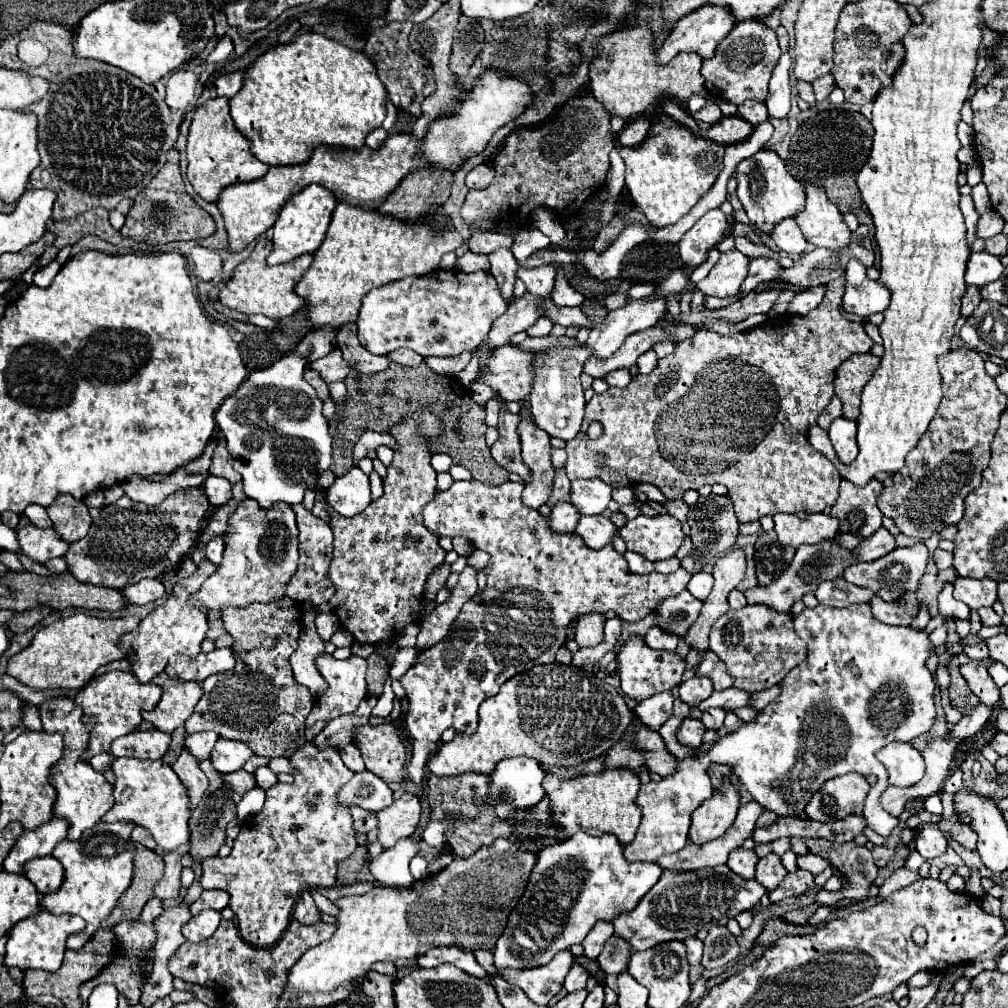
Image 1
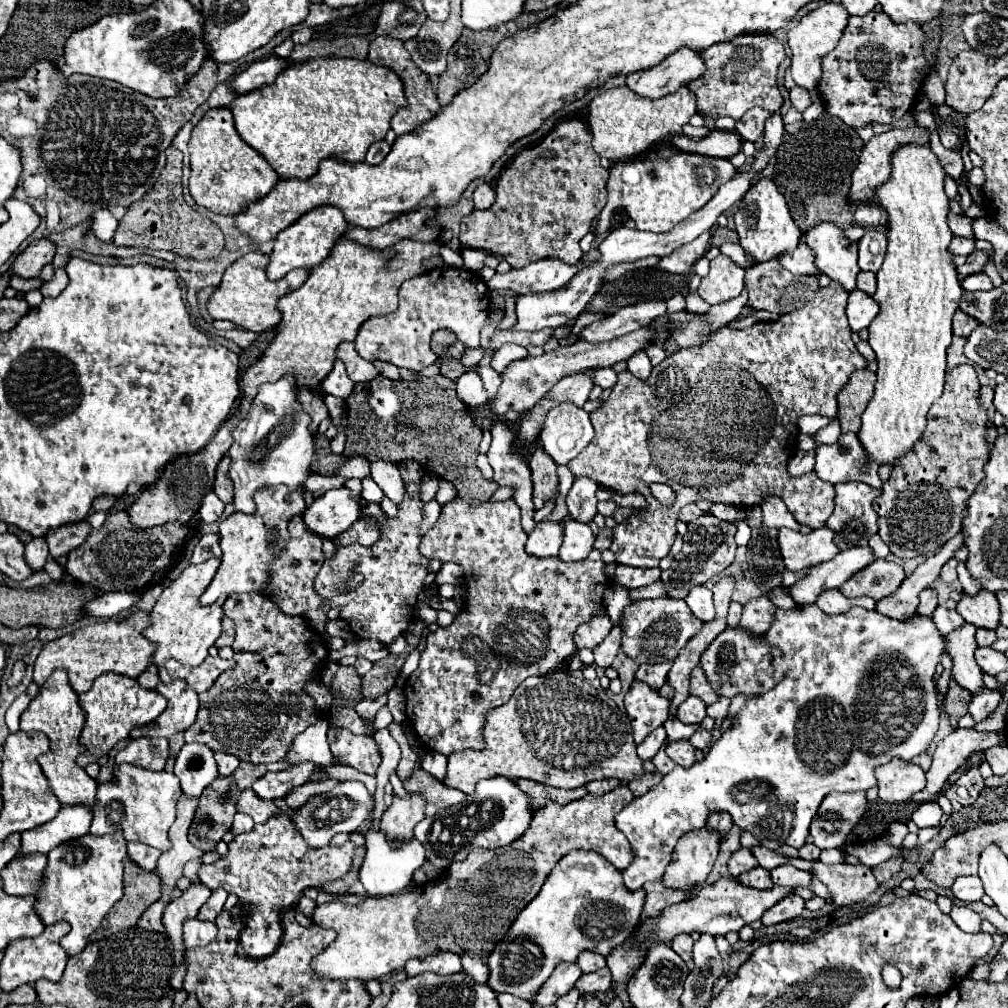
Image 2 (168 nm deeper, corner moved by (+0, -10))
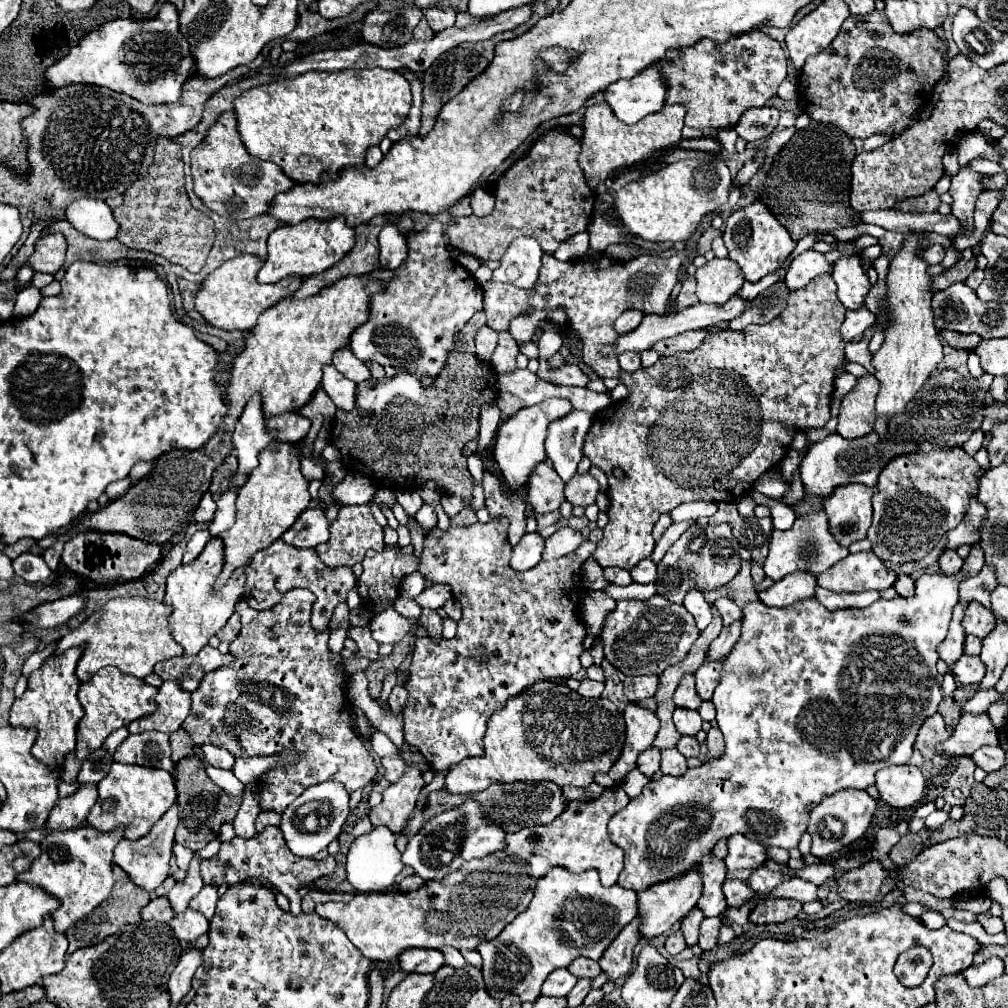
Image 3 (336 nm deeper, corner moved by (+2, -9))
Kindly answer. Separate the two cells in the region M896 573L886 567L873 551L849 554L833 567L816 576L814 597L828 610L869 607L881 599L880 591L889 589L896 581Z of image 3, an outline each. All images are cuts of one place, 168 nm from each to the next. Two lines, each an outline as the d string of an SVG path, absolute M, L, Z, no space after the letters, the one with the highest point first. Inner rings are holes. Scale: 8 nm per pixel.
M873 551L849 554L833 567L816 576L817 586L837 593L863 593L889 589L896 573L886 567Z
M820 586L815 587L814 597L822 606L832 611L869 607L875 601L881 599L880 593L875 590L864 591L863 593L837 593Z

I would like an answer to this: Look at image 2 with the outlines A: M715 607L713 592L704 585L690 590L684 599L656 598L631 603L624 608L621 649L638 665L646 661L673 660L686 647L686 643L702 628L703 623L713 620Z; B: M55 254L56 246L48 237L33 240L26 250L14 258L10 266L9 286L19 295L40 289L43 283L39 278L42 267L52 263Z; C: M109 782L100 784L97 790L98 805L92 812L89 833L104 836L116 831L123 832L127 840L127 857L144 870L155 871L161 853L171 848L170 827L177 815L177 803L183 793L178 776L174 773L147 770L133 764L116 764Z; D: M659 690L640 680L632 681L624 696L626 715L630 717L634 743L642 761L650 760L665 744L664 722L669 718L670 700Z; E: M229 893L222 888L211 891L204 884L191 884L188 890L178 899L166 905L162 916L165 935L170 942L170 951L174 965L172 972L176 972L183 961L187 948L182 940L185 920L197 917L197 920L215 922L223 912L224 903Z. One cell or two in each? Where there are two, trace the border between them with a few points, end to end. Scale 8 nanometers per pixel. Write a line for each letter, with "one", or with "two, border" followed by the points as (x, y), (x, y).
A: two, border (684, 599), (689, 609), (703, 622)
B: two, border (11, 275), (14, 274), (23, 278), (38, 277)
C: two, border (127, 843), (129, 841), (142, 841), (156, 847), (161, 852)
D: two, border (663, 725), (656, 727), (636, 744)
E: two, border (212, 891), (199, 908), (197, 916)

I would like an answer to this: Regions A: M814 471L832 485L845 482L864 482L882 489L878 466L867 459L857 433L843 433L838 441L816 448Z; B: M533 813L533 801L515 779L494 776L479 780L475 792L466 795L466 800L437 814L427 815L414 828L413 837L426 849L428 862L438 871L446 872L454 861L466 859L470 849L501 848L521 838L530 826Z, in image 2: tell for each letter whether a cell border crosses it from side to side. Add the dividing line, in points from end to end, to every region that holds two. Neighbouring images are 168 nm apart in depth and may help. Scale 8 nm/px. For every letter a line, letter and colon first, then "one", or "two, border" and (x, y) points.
A: one
B: one

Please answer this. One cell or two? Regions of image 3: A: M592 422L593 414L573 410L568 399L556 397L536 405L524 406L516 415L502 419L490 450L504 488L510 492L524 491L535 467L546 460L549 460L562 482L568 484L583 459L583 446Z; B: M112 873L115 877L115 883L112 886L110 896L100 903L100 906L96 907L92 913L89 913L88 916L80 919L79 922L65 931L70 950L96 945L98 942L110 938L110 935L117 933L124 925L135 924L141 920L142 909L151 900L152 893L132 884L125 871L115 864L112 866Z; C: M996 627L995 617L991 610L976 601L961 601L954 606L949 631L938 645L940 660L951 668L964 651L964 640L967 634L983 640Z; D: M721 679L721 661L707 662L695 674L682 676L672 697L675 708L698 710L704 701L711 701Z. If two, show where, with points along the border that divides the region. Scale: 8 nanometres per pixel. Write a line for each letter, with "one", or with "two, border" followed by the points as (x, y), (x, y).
A: two, border (573, 410), (555, 420), (547, 428), (544, 441), (547, 459)
B: one
C: two, border (968, 602), (963, 610), (960, 622), (966, 634)
D: two, border (695, 674), (694, 688), (702, 702)

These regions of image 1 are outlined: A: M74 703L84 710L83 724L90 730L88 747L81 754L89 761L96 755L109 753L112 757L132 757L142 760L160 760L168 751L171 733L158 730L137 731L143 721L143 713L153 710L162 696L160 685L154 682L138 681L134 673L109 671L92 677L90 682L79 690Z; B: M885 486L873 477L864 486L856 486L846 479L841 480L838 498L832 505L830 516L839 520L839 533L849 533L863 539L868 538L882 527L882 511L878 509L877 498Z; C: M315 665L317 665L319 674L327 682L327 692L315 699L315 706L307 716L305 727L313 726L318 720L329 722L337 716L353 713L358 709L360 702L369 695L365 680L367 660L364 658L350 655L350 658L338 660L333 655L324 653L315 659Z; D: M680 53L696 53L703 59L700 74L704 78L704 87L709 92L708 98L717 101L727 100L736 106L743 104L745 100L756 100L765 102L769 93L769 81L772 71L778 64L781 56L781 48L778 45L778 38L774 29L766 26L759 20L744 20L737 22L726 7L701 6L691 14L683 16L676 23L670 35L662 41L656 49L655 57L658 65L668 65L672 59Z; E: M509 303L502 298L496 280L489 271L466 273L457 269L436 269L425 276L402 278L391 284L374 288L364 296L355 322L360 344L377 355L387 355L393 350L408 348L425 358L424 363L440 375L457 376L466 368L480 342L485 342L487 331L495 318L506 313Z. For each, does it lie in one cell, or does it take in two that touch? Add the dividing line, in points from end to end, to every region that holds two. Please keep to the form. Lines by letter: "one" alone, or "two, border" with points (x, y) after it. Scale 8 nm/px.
A: two, border (136, 731), (130, 731), (119, 736), (110, 745), (109, 752)
B: one
C: one
D: two, border (737, 22), (717, 44), (714, 55), (703, 59)
E: two, border (473, 352), (462, 351), (453, 355), (431, 355), (425, 359)

